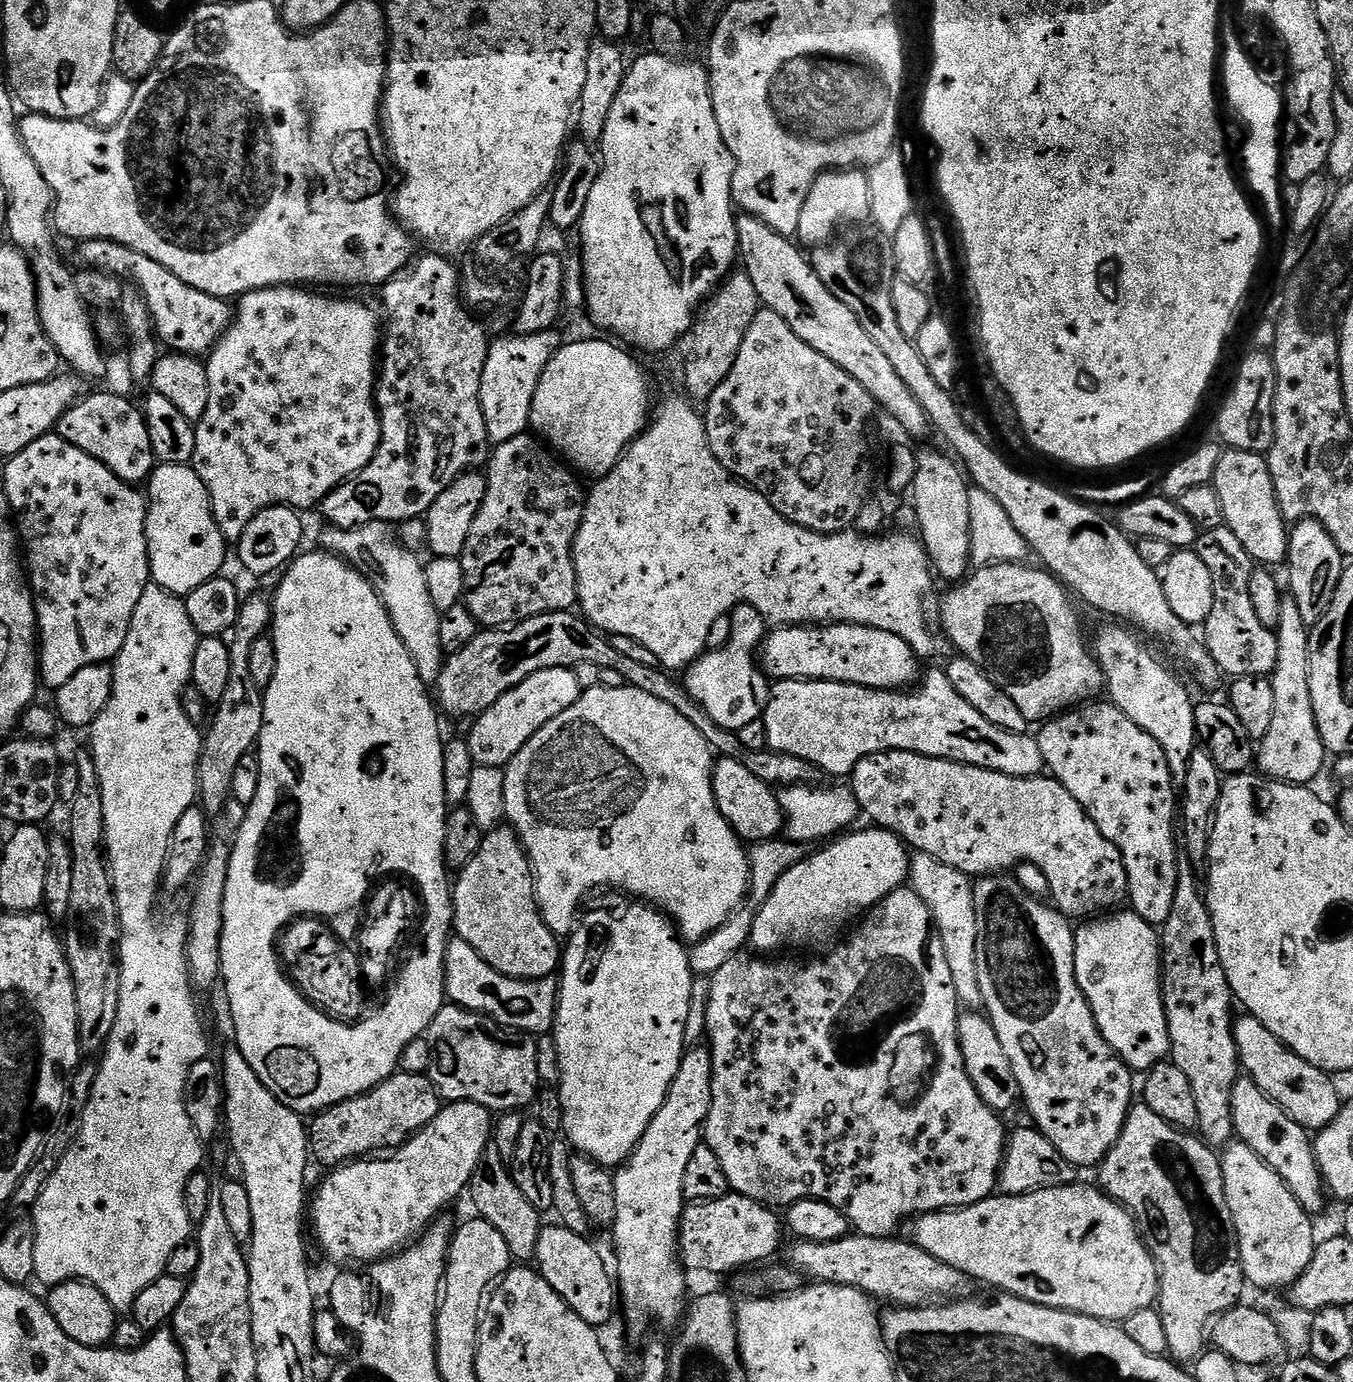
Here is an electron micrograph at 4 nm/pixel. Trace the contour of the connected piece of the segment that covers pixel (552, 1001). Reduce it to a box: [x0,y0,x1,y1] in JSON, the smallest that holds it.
[444,938,560,1038]

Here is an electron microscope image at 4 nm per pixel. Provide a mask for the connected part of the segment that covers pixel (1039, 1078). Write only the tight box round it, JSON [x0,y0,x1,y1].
[972,874,1134,1169]

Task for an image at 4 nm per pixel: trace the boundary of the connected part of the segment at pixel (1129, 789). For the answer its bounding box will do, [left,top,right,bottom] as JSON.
[1038,702,1181,926]

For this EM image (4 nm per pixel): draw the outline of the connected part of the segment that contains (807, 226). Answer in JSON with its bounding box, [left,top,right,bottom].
[796,170,871,246]

